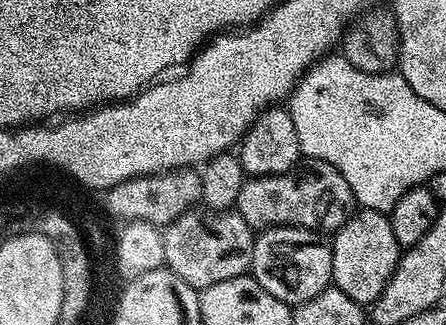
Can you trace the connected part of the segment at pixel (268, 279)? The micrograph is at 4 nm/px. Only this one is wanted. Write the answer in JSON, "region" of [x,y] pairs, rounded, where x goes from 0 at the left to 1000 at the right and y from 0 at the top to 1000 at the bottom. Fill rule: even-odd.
{"region":[[[628,692],[614,705],[583,708],[567,748],[563,846],[576,862],[581,883],[590,883],[590,895],[617,908],[617,920],[635,935],[650,945],[677,938],[688,932],[688,920],[706,920],[706,908],[740,886],[747,858],[747,757],[704,708],[675,705],[668,692]]]}

